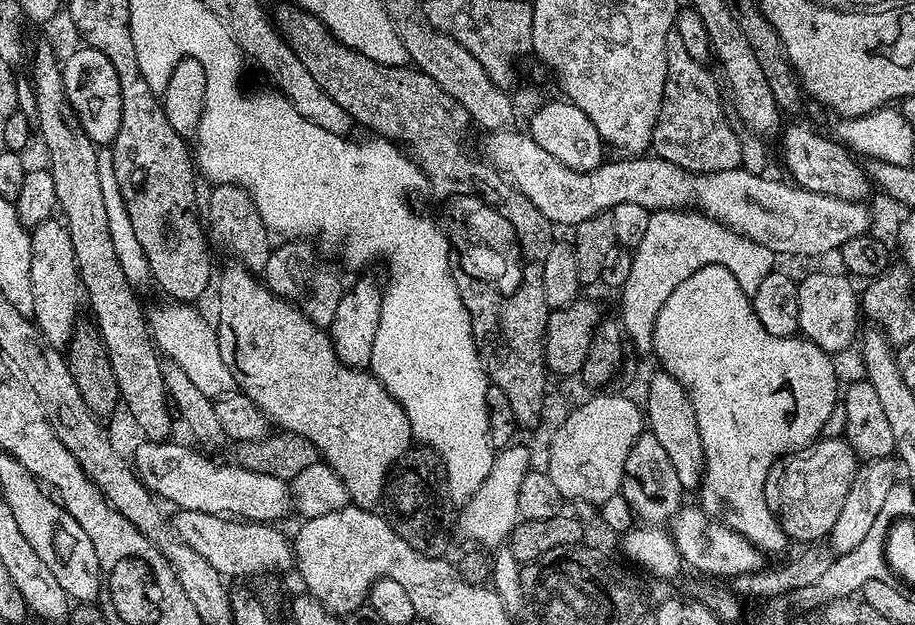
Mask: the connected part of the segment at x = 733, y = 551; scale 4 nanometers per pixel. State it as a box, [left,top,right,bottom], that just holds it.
[670,506,765,578]

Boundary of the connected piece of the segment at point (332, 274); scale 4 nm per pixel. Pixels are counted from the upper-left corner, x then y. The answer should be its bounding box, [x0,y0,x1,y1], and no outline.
[262,238,346,330]

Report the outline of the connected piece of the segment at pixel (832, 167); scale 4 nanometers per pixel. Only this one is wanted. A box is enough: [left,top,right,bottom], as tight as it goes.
[778,122,874,201]

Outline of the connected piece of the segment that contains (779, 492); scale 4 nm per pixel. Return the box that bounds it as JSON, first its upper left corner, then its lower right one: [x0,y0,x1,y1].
[774,435,858,546]

